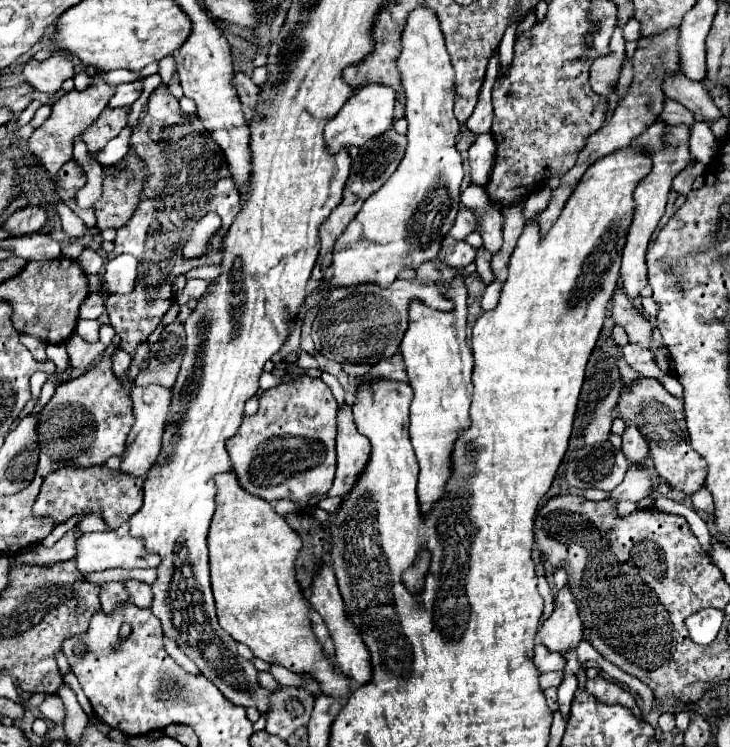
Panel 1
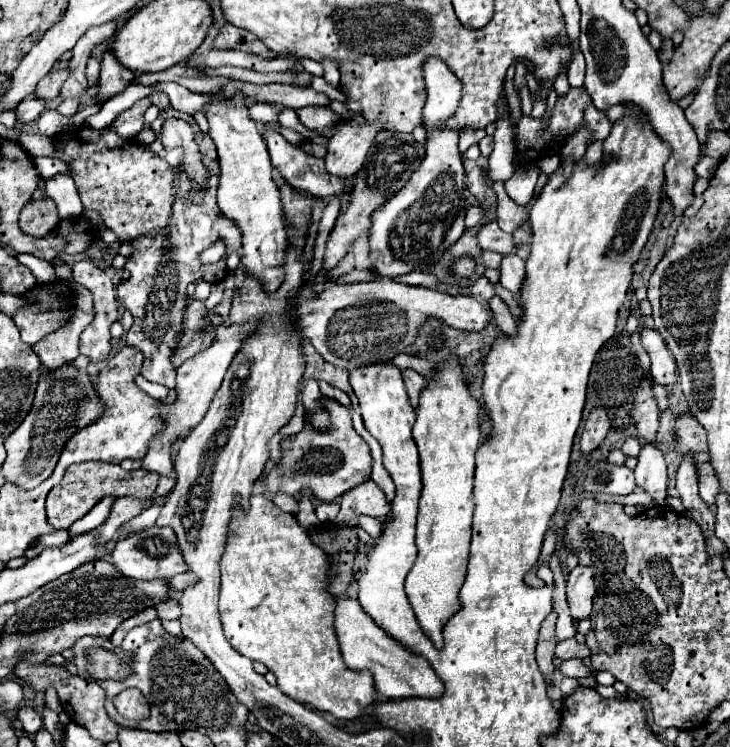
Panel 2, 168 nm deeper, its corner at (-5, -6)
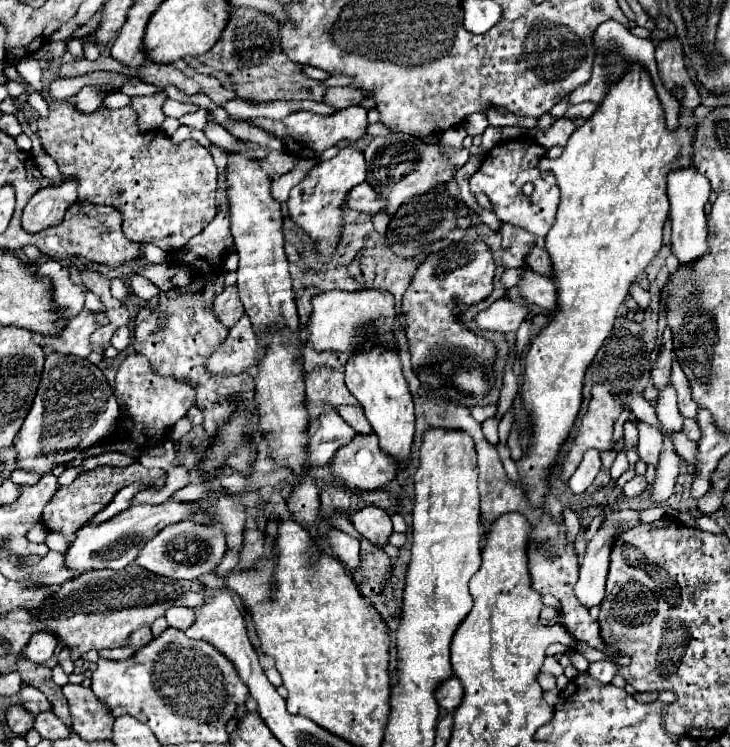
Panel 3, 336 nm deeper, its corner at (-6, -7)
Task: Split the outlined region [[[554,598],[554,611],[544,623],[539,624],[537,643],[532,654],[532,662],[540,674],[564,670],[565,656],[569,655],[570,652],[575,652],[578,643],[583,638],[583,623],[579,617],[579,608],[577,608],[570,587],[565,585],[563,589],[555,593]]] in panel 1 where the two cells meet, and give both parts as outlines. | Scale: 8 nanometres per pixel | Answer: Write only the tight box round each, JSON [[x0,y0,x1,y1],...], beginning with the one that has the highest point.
[[536,585,583,657],[532,642,566,674]]

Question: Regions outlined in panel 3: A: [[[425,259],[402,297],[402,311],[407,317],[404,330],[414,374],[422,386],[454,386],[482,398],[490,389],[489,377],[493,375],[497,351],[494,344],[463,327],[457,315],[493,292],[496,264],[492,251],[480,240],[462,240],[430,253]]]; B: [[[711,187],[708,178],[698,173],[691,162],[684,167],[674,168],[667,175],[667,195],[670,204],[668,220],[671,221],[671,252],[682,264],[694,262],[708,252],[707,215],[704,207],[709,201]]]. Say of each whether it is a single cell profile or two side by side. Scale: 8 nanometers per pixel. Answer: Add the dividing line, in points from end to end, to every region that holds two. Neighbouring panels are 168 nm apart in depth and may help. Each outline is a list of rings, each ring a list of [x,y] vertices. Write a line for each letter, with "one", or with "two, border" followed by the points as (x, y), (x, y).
A: one
B: one

